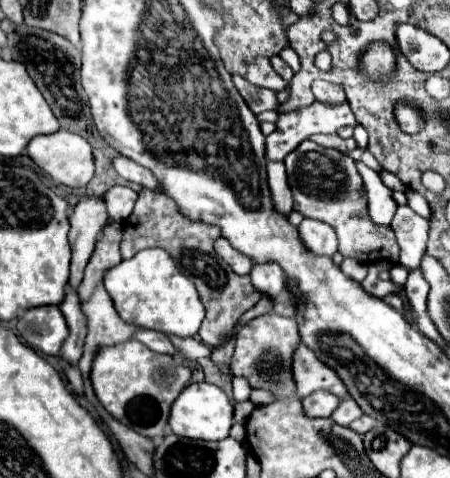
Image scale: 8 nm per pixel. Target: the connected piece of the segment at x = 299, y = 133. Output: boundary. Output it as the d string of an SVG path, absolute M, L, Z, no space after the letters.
M313 102L311 106L297 108L293 112L281 114L277 122L277 130L267 136L267 160L283 160L289 152L293 152L303 140L307 140L313 134L333 134L341 126L357 126L357 120L349 108L349 104L339 106L323 106L321 102Z

